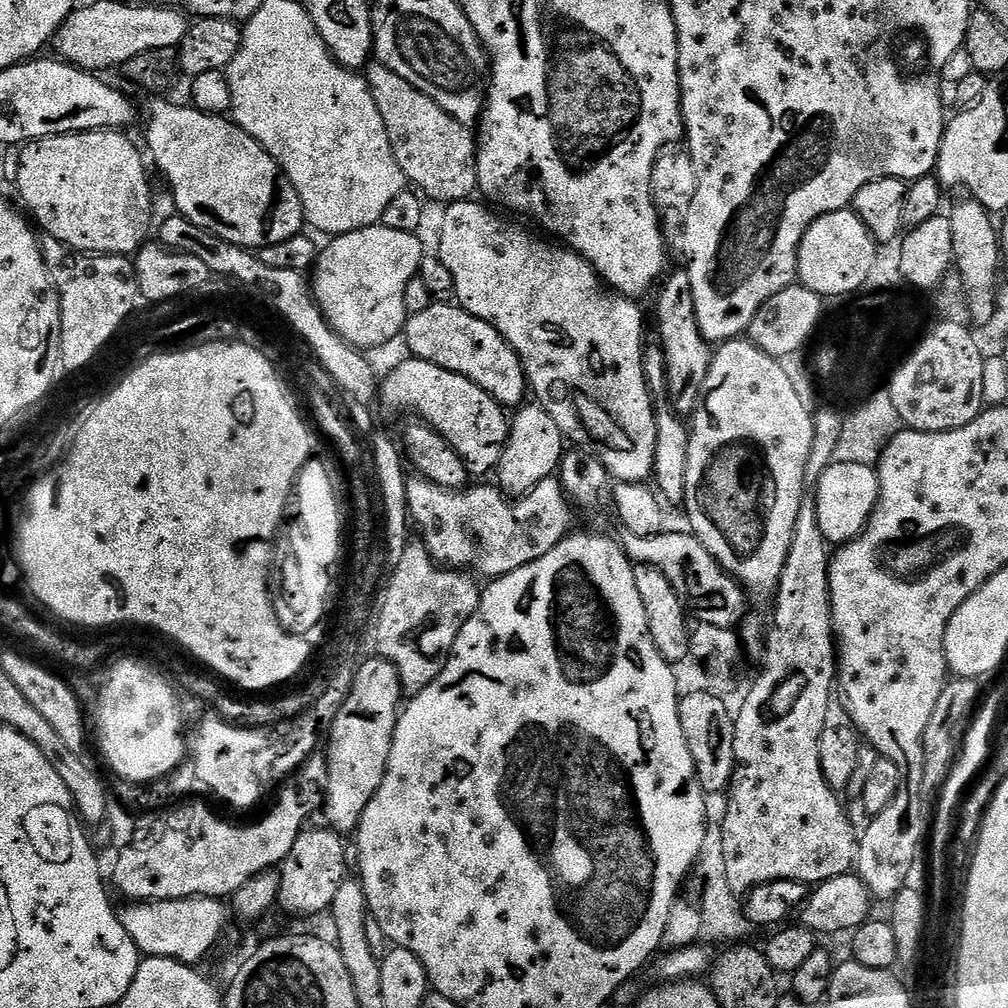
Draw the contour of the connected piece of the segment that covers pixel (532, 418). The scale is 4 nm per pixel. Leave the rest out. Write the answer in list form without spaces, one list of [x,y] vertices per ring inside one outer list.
[[[525,403],[515,415],[511,417],[508,441],[500,459],[498,484],[509,497],[519,498],[559,469],[566,455],[566,437],[558,422],[554,422],[554,418],[539,403]]]

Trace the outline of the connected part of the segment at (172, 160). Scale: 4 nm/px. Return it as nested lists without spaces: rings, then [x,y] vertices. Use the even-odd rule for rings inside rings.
[[[152,100],[148,104],[148,148],[152,151],[152,156],[156,159],[161,174],[168,179],[168,184],[172,187],[172,200],[176,203],[175,211],[184,216],[190,223],[193,223],[194,226],[212,232],[214,236],[228,243],[237,244],[239,247],[249,250],[259,250],[271,244],[286,242],[286,238],[291,236],[301,235],[303,228],[300,227],[305,227],[306,221],[304,219],[304,207],[294,190],[294,186],[281,173],[280,168],[276,165],[276,159],[254,137],[246,134],[246,130],[242,130],[235,120],[227,115],[200,112],[199,109],[189,106],[187,103],[185,105],[171,104],[168,100]]]

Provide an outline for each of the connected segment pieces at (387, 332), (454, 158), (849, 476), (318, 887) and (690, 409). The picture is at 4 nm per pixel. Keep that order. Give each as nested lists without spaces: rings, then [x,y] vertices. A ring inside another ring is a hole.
[[[383,223],[373,224],[371,228],[354,230],[335,237],[328,249],[319,253],[310,276],[312,292],[316,302],[324,311],[328,324],[348,344],[361,350],[380,348],[392,339],[399,337],[408,322],[406,308],[406,288],[418,276],[420,263],[424,260],[426,249],[415,232],[390,230]]]
[[[369,63],[366,79],[370,94],[378,106],[378,114],[382,114],[382,122],[386,122],[386,134],[390,138],[394,158],[404,172],[405,181],[409,185],[417,184],[412,186],[419,189],[429,201],[441,200],[441,205],[444,206],[456,200],[469,199],[478,188],[478,140],[473,129],[446,114],[446,110],[442,110],[438,102],[422,94],[422,90],[410,86],[406,78],[398,78],[398,74],[394,74],[394,70],[390,70],[384,64]]]
[[[833,462],[822,473],[814,488],[818,524],[829,545],[843,546],[864,533],[872,511],[880,501],[880,477],[872,464]]]
[[[305,827],[294,842],[294,850],[279,865],[280,897],[279,907],[288,912],[324,912],[331,909],[334,898],[338,895],[338,886],[349,875],[348,848],[344,845],[345,837],[331,827]]]
[[[687,269],[667,275],[658,298],[656,312],[660,324],[661,351],[665,356],[666,388],[673,407],[682,416],[691,415],[699,404],[700,390],[704,387],[706,374],[712,364],[714,350],[698,329],[694,309],[693,286]]]

